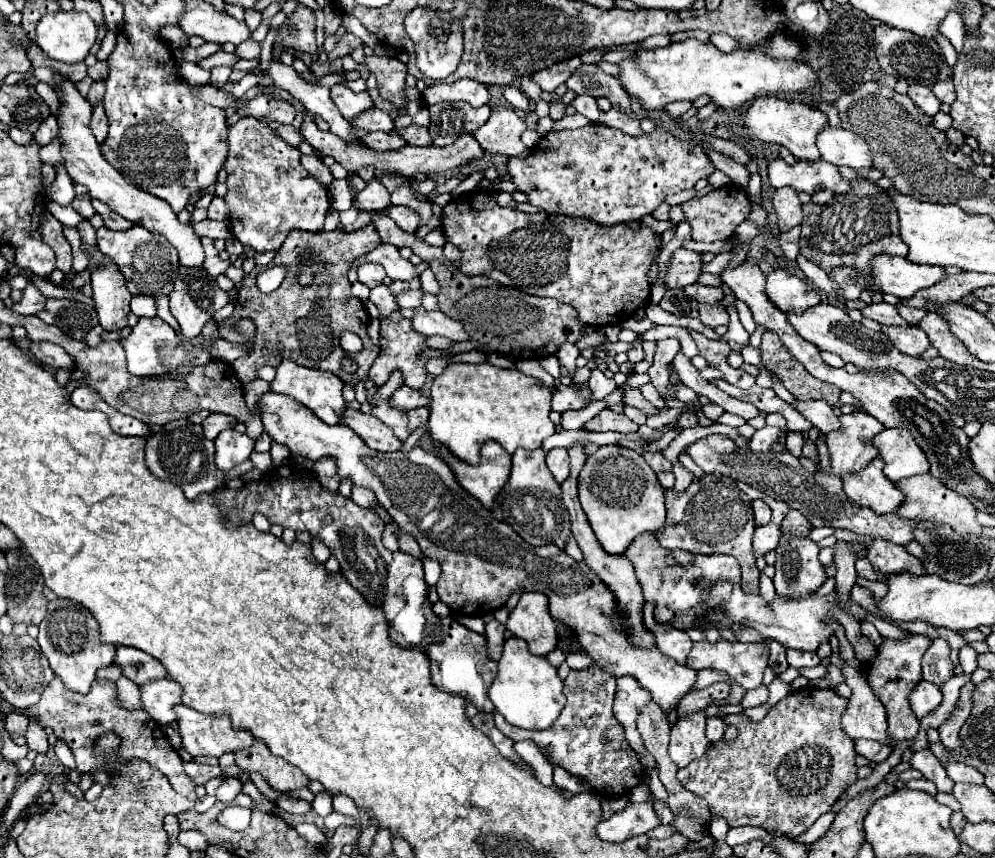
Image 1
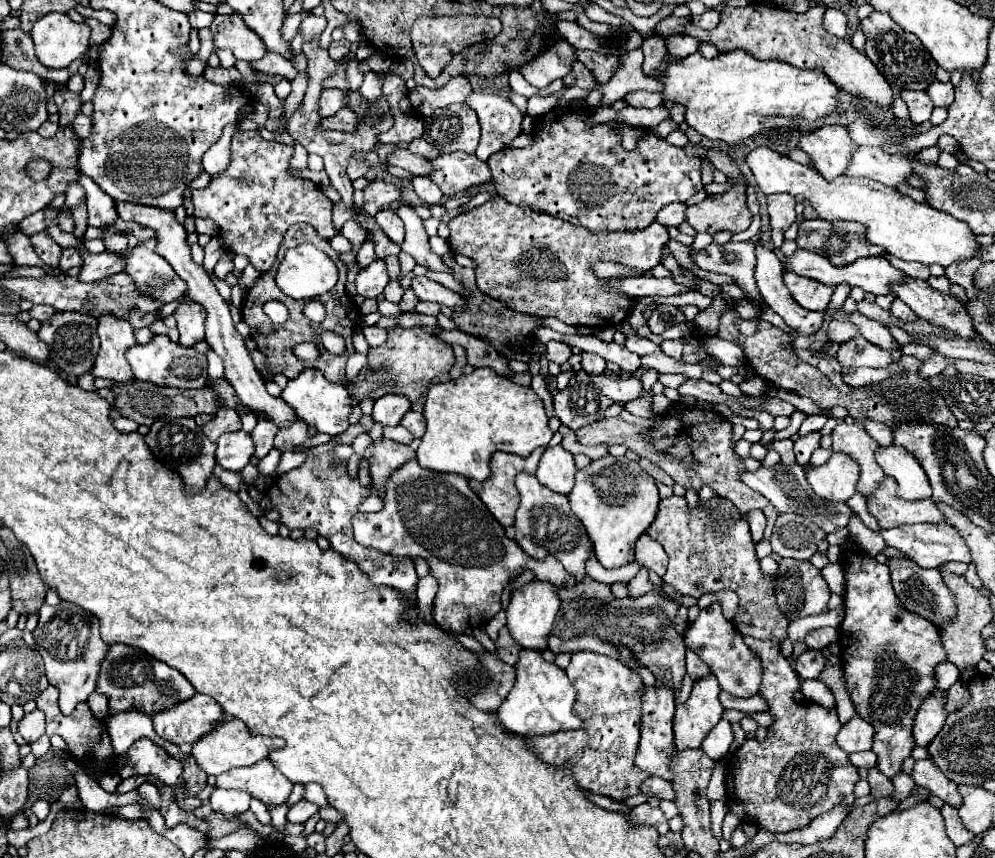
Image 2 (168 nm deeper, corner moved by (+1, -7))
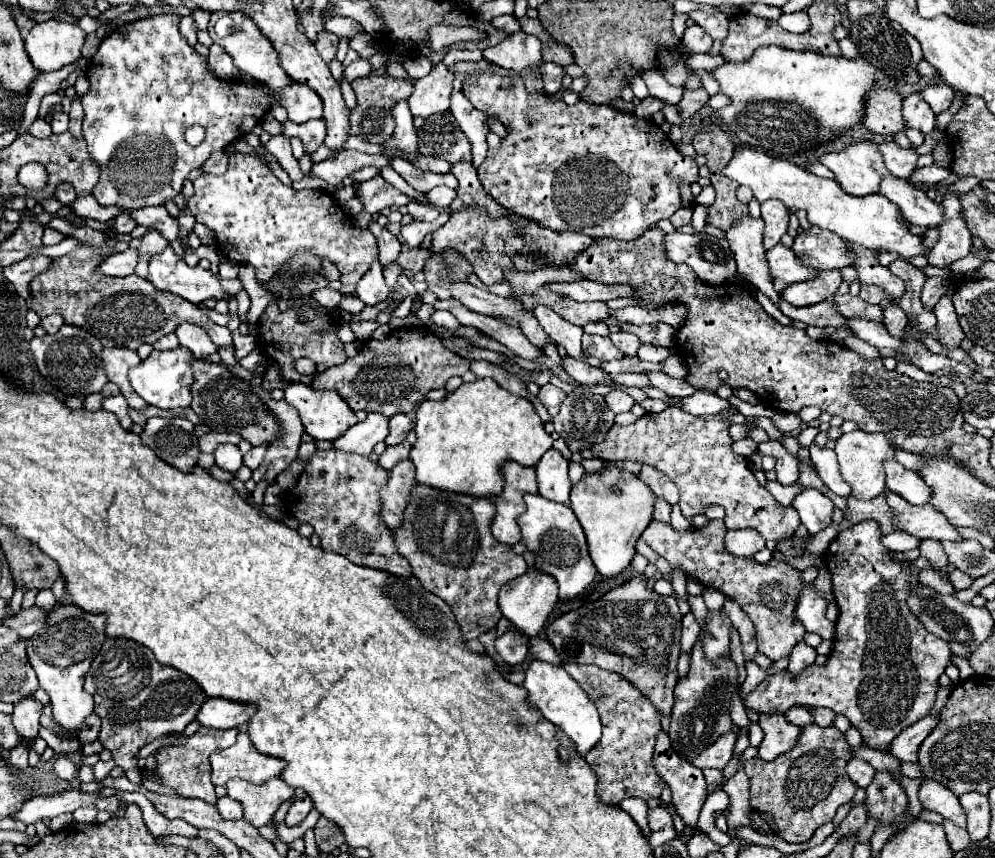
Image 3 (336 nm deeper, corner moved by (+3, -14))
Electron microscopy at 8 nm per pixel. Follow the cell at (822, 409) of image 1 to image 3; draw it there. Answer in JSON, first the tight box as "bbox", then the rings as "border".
{"bbox":[835,430,893,500],"border":[[[853,430],[849,434],[843,434],[835,442],[835,454],[839,460],[839,472],[843,480],[851,486],[851,496],[857,500],[873,500],[875,496],[881,496],[885,492],[885,470],[883,460],[893,458],[893,446],[885,440],[885,436],[879,434],[867,434],[861,430]]]}

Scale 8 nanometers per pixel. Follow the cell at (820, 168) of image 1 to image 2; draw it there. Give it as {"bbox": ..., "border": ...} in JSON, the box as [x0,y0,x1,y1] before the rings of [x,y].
{"bbox":[745,147,977,267],"border":[[[769,147],[753,149],[745,157],[745,163],[753,171],[755,181],[765,195],[773,195],[773,193],[789,193],[789,195],[795,195],[795,197],[803,195],[803,199],[807,199],[813,205],[813,209],[819,213],[821,219],[831,221],[831,223],[835,223],[835,221],[857,221],[857,223],[861,223],[865,227],[867,241],[883,247],[889,255],[895,255],[903,261],[919,261],[919,263],[925,263],[925,265],[939,263],[943,267],[949,267],[951,263],[971,259],[977,253],[977,241],[975,241],[975,235],[973,235],[973,231],[969,229],[967,223],[951,217],[949,213],[931,209],[931,205],[927,205],[927,203],[915,203],[909,195],[901,195],[897,189],[891,189],[891,187],[881,185],[877,181],[837,177],[835,181],[829,183],[819,171],[815,171],[807,165],[801,165],[801,163],[795,163],[787,155],[779,155],[777,151],[769,149]]]}

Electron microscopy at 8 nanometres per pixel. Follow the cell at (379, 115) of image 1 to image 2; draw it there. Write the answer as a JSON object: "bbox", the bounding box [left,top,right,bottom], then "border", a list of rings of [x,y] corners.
{"bbox":[319,109,357,133],"border":[[[339,109],[339,113],[335,113],[335,117],[327,117],[319,123],[319,129],[327,131],[345,131],[345,133],[353,133],[357,127],[357,115],[353,113],[353,109]]]}

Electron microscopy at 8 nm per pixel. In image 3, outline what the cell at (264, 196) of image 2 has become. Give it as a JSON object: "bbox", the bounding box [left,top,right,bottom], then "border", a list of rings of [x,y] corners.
{"bbox":[187,154,377,284],"border":[[[231,154],[229,168],[223,176],[201,174],[193,186],[195,194],[187,202],[191,214],[197,218],[197,222],[209,226],[215,232],[221,254],[229,260],[235,260],[237,264],[251,264],[257,270],[259,282],[269,282],[279,266],[285,264],[295,250],[303,248],[311,250],[319,258],[329,258],[333,264],[337,264],[343,284],[357,284],[369,270],[369,264],[377,258],[377,240],[373,234],[369,230],[363,232],[357,226],[353,228],[343,208],[335,204],[331,196],[321,190],[295,190],[285,186],[271,172],[269,164],[255,154]]]}

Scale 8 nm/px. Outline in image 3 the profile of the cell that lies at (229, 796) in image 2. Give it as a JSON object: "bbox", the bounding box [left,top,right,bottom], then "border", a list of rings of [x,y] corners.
{"bbox":[217,796,243,820],"border":[[[229,796],[219,798],[217,810],[219,810],[219,814],[221,814],[225,820],[241,820],[241,818],[243,818],[243,808],[241,808],[241,804],[239,804],[237,800],[229,798]]]}

